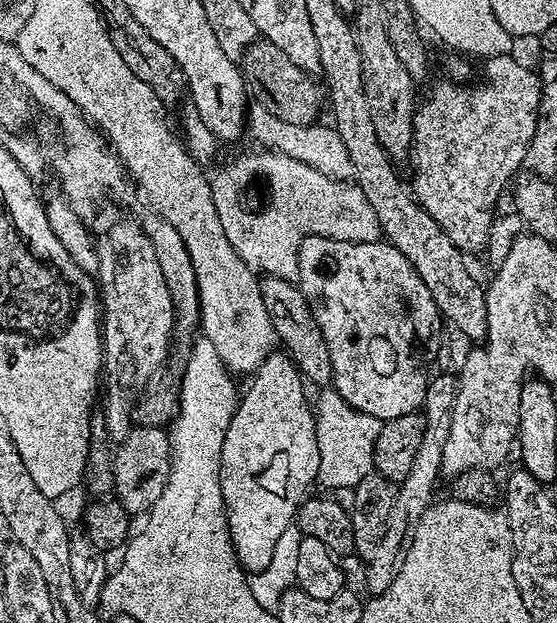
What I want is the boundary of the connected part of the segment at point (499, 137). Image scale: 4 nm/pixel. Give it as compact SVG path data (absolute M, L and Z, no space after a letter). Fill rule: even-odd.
M513 55L488 58L484 62L485 85L464 89L464 84L444 79L434 87L433 101L422 100L413 115L411 192L427 215L431 215L431 219L435 219L435 223L447 231L451 243L469 255L486 248L488 233L499 209L497 200L522 172L529 144L535 135L537 112L541 106L541 79L534 70L532 73L515 58Z

